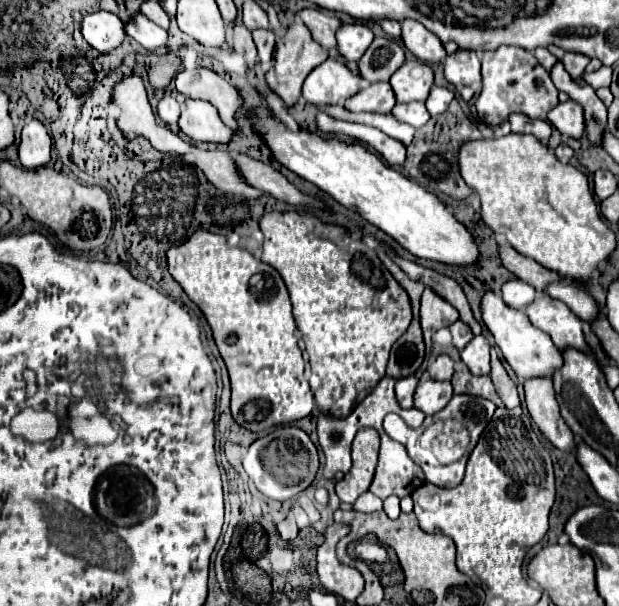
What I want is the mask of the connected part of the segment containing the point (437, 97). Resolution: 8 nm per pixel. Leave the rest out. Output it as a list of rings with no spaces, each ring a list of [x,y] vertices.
[[[432,86],[430,96],[428,96],[428,100],[426,100],[426,108],[428,108],[430,116],[442,114],[442,112],[448,108],[448,104],[450,104],[452,98],[454,98],[454,92],[452,92],[452,90],[442,88],[442,86]]]

